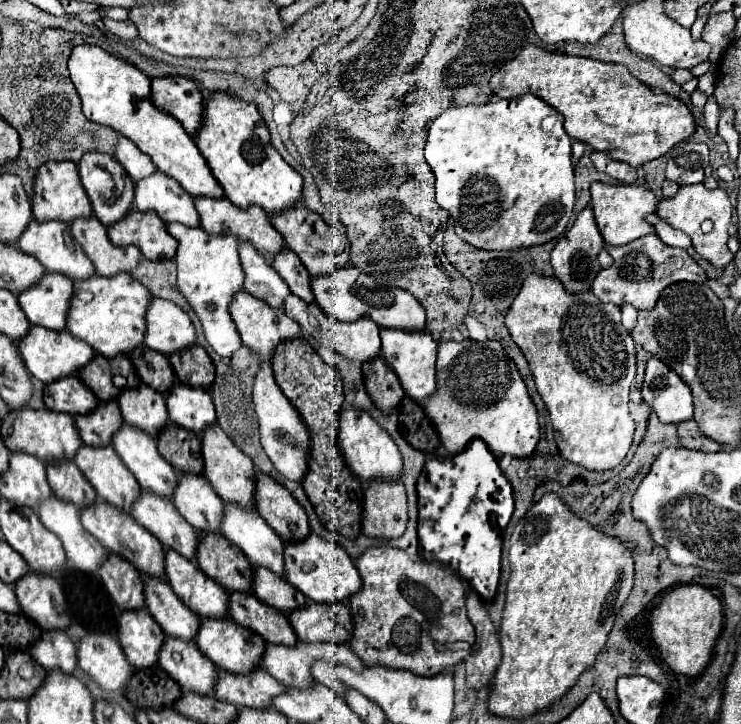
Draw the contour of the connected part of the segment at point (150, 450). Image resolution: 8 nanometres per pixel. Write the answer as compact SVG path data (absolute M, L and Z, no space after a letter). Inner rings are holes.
M122 425L122 429L112 439L112 447L118 453L118 457L124 461L124 465L132 471L132 475L136 477L136 481L140 483L140 487L144 491L150 491L154 495L172 499L172 493L174 493L174 489L178 485L178 475L176 475L174 467L170 463L166 463L164 457L160 457L154 437L148 437L146 433L138 431L138 429L130 427L130 425Z

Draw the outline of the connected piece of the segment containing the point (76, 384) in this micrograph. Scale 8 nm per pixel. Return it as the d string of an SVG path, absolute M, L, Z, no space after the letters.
M66 377L62 381L46 385L44 403L46 409L68 413L72 417L90 415L98 407L96 395L78 377Z

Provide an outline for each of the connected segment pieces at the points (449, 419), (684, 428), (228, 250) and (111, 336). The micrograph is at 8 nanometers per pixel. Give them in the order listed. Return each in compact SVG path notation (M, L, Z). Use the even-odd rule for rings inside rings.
M440 341L436 371L438 389L426 401L424 411L436 425L448 455L464 451L474 439L486 441L498 459L504 455L530 457L534 453L540 439L536 407L514 361L498 341Z
M694 419L684 421L678 425L678 437L682 447L686 449L694 449L694 451L704 451L704 453L712 453L712 451L722 451L722 445L716 443L710 437L704 437L696 425Z
M180 223L168 225L168 233L178 241L176 265L178 265L178 289L198 315L206 341L220 357L232 357L240 347L240 335L228 313L232 297L244 289L244 271L238 259L238 239L232 235L210 237L204 229L186 227Z
M120 273L116 277L94 275L88 281L74 281L74 297L68 313L68 331L88 343L102 357L116 357L116 353L132 353L136 345L144 345L144 313L148 313L148 301L152 293L138 283L132 275ZM90 293L92 301L84 301Z

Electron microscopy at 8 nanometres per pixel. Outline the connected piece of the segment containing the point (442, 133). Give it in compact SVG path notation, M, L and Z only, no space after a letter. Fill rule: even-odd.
M532 93L522 95L518 99L492 99L484 105L460 105L460 107L448 107L442 111L430 125L428 129L428 141L424 149L424 157L428 165L432 167L436 175L436 203L450 213L450 217L456 221L456 235L470 243L476 249L522 249L522 247L532 247L532 245L542 245L546 241L552 241L560 237L566 229L566 223L572 215L574 207L574 165L572 165L572 139L564 131L562 115L552 109L546 101L536 99Z

